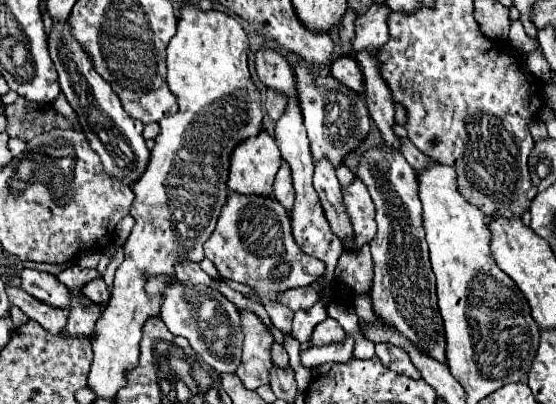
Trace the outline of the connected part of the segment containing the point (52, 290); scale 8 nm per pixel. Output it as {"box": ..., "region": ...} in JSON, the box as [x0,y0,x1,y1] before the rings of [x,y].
{"box":[21,269,69,309],"region":[[[23,269],[21,273],[21,289],[27,291],[29,295],[33,295],[35,299],[59,307],[59,309],[67,309],[69,307],[69,291],[67,287],[51,273],[45,271],[35,271],[35,269]]]}

